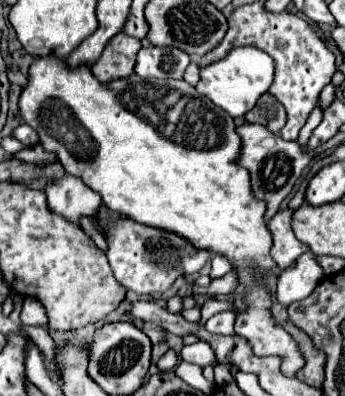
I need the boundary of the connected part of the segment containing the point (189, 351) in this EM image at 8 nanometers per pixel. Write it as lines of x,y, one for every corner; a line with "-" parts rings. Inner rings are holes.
196,342
196,344
190,344
190,346
184,346
182,352
180,352
180,358
184,362
190,362
190,364
198,364
198,366
208,366
216,360
210,344
206,342

